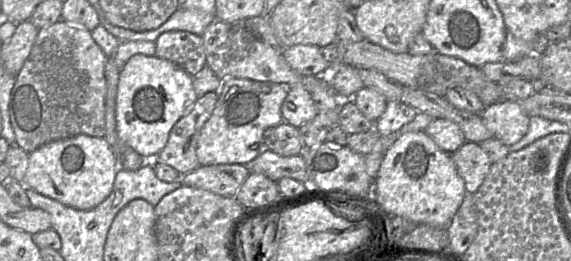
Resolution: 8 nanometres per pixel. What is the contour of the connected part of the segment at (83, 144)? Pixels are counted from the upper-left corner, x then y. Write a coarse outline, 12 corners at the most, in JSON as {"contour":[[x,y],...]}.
{"contour":[[77,135],[29,153],[22,184],[78,210],[112,192],[119,159]]}

